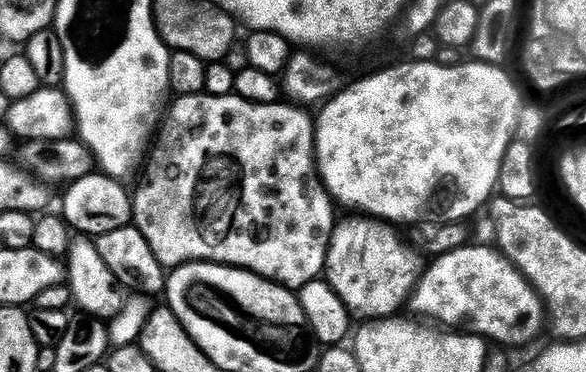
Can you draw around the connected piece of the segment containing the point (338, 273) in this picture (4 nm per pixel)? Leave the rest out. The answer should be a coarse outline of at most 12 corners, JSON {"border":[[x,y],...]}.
{"border":[[366,215],[331,233],[325,280],[352,318],[396,316],[425,261]]}

